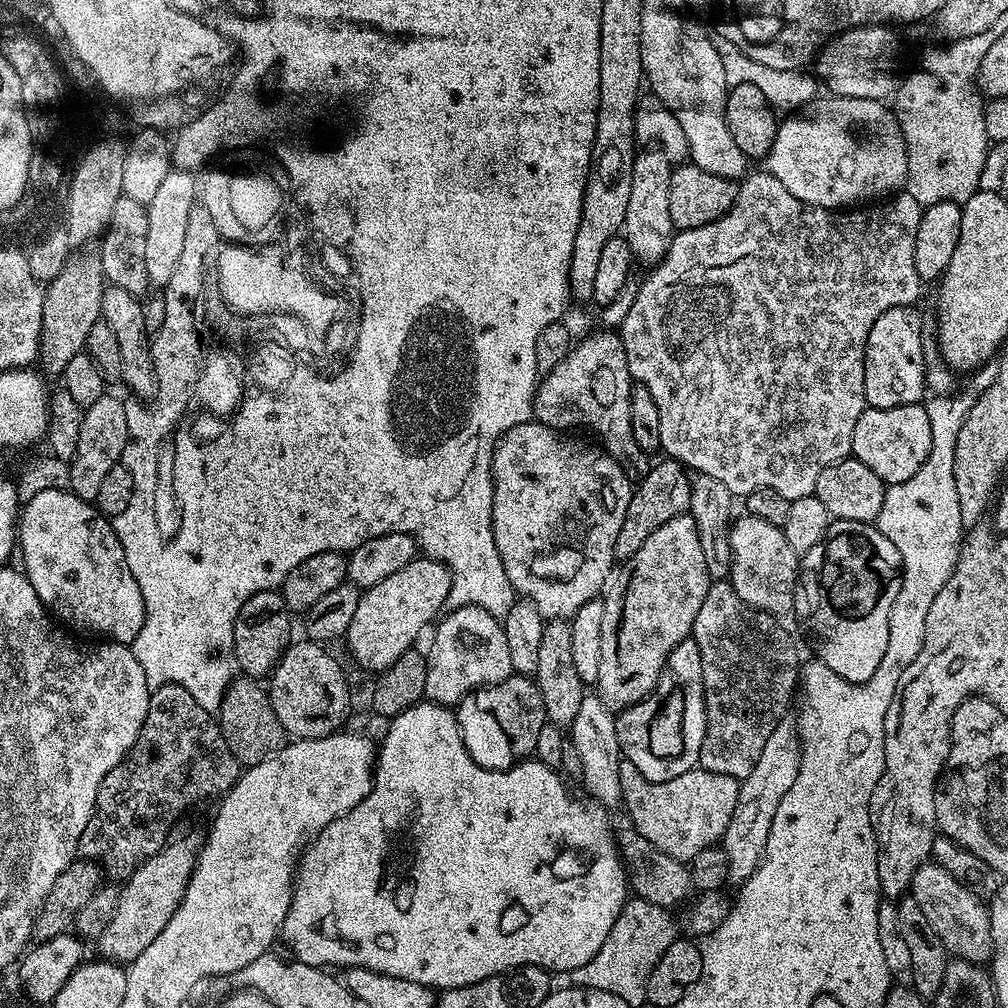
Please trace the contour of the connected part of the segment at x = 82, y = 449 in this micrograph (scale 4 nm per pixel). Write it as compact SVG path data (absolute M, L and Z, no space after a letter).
M111 394L100 396L98 402L83 409L76 455L70 464L72 467L70 488L81 500L95 501L94 498L99 494L104 479L111 474L112 467L121 463L124 445L128 442L128 423L124 409L125 405L119 404Z

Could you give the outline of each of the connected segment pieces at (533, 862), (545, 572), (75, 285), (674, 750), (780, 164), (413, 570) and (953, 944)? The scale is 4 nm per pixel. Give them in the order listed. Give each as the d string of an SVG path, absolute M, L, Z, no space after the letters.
M419 702L392 716L390 723L392 725L389 726L388 733L384 736L384 741L378 744L378 755L374 760L374 783L368 792L368 796L362 798L362 802L358 802L358 806L351 808L345 816L340 816L337 820L331 820L321 832L316 833L314 839L303 849L302 855L299 857L298 867L294 872L295 959L300 960L304 964L312 964L315 968L324 968L325 966L332 966L328 964L337 964L337 969L340 970L345 968L374 970L378 974L390 974L394 978L407 978L410 982L425 984L427 988L433 990L467 988L468 985L482 982L499 972L510 972L514 968L521 968L523 964L534 964L539 968L549 969L553 973L564 972L564 974L570 974L576 967L585 966L586 962L590 962L594 954L598 952L599 947L606 940L607 935L610 934L611 927L614 926L615 920L624 908L625 901L630 896L628 874L624 871L624 864L620 861L620 852L616 849L614 830L608 826L609 809L605 805L597 804L591 798L584 799L585 801L575 800L568 793L567 786L569 787L569 785L566 783L565 777L553 765L543 764L543 762L535 758L525 758L510 768L503 768L501 772L493 768L478 766L474 762L474 758L470 758L470 754L462 742L460 728L456 724L456 714L451 707L431 702Z
M539 422L519 424L501 436L500 441L496 444L496 452L492 456L492 529L494 530L494 542L498 546L502 566L512 583L513 593L519 594L525 601L533 604L544 618L571 618L587 600L597 599L601 595L602 589L613 571L612 560L614 561L616 556L618 530L622 530L622 522L628 513L628 503L634 487L633 481L628 481L628 476L624 473L625 465L615 456L609 456L599 447L596 449L591 448L588 444L579 444L578 441L571 440L568 436L571 435L561 434L557 429L548 428Z
M65 259L58 278L47 285L42 304L42 330L40 331L39 363L44 363L43 371L59 377L64 371L66 362L80 352L85 351L90 326L94 326L102 318L100 307L106 281L99 259L71 260Z
M689 638L678 642L668 655L668 660L664 664L656 688L649 696L642 702L638 702L634 706L623 709L615 717L617 726L618 742L620 743L620 749L623 752L623 759L634 762L634 766L638 766L638 770L642 773L650 782L666 782L670 778L678 778L678 774L686 774L690 769L697 767L700 762L700 751L702 750L702 738L706 734L706 710L704 709L704 687L702 686L702 654L698 650L696 641Z
M829 95L827 99L817 98L803 110L779 121L776 137L768 155L762 160L766 171L778 178L778 182L782 182L782 186L786 186L786 190L804 204L833 210L876 202L903 189L908 178L908 159L906 142L895 111L887 103L870 98Z
M427 558L414 559L406 566L402 566L402 570L394 570L390 578L382 578L382 582L378 582L373 588L363 589L358 606L354 610L354 618L350 618L350 626L346 633L346 641L348 640L348 648L352 651L353 658L362 667L369 668L372 674L383 672L385 668L397 662L402 654L414 648L420 631L437 619L436 611L440 607L445 607L451 589L452 573L448 571L448 567L438 560Z
M935 862L923 864L918 874L914 874L910 894L914 902L922 906L926 918L930 918L930 926L938 930L938 938L942 938L949 954L979 965L991 961L992 927L988 917L989 905L971 888L967 888L951 870Z

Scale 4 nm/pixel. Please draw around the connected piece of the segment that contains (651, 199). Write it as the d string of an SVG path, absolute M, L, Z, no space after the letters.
M644 150L648 152L637 151L633 158L632 177L630 178L630 200L626 205L626 216L622 229L622 235L625 242L630 246L633 257L640 260L647 266L655 266L664 259L668 252L668 247L674 235L674 229L670 222L670 174L673 165L659 150Z

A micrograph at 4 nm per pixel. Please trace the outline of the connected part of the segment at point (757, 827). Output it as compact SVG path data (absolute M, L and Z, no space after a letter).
M785 718L774 726L774 734L766 738L766 746L754 762L754 770L740 781L738 803L734 805L734 814L730 814L730 826L726 826L722 847L726 850L730 870L728 884L744 885L754 874L766 850L766 838L770 838L770 826L774 823L774 814L778 811L778 802L794 786L800 769L800 736L796 733L795 719Z

